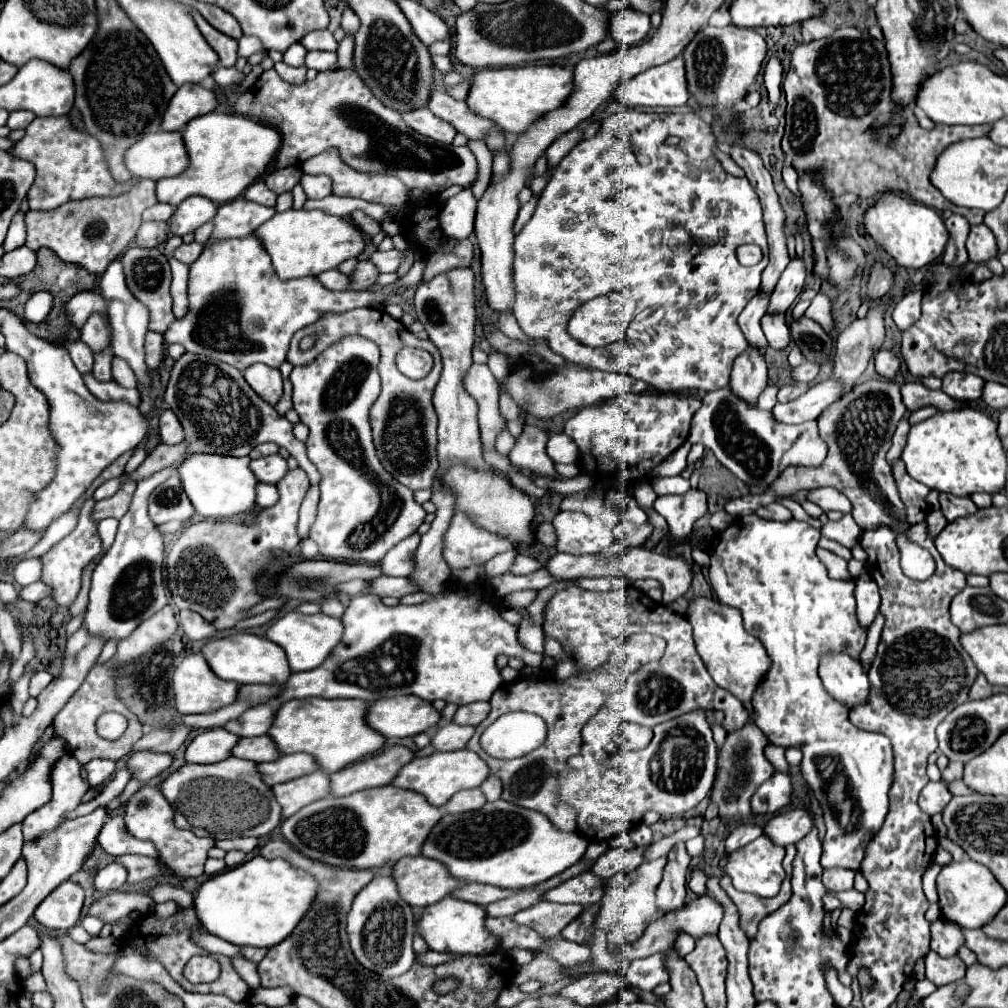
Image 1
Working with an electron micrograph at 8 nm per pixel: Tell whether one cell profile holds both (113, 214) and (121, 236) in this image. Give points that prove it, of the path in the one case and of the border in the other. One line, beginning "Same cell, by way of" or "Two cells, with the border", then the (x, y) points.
Same cell, by way of (122, 223)

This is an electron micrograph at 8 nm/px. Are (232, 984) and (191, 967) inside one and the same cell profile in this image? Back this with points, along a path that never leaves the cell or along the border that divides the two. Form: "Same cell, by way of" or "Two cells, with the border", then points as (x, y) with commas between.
Two cells, with the border (205, 985), (216, 981), (217, 977), (221, 974), (221, 965), (219, 965), (219, 962), (213, 955)

